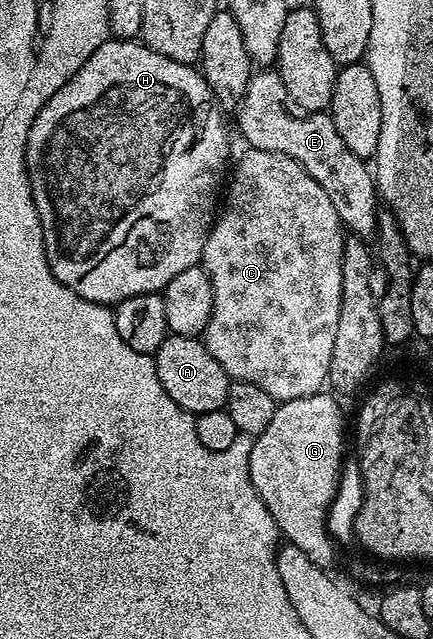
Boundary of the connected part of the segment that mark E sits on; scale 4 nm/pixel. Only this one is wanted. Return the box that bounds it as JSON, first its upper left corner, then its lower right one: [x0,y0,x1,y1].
[237,72,381,242]

